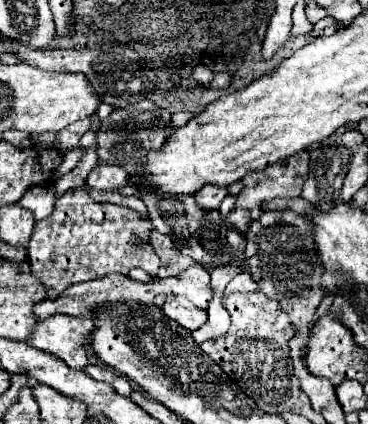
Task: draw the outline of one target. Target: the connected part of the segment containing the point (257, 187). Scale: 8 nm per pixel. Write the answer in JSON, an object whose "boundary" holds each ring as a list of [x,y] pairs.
{"boundary":[[[301,150],[295,156],[289,156],[287,160],[279,160],[279,164],[271,164],[271,168],[265,168],[261,172],[247,172],[243,176],[245,188],[237,196],[235,208],[231,210],[231,214],[223,220],[225,228],[235,228],[237,232],[245,234],[245,230],[251,224],[251,220],[257,220],[261,216],[261,202],[273,200],[275,196],[277,198],[299,196],[301,194],[301,186],[307,180],[307,172],[309,172],[309,152],[307,150]]]}

